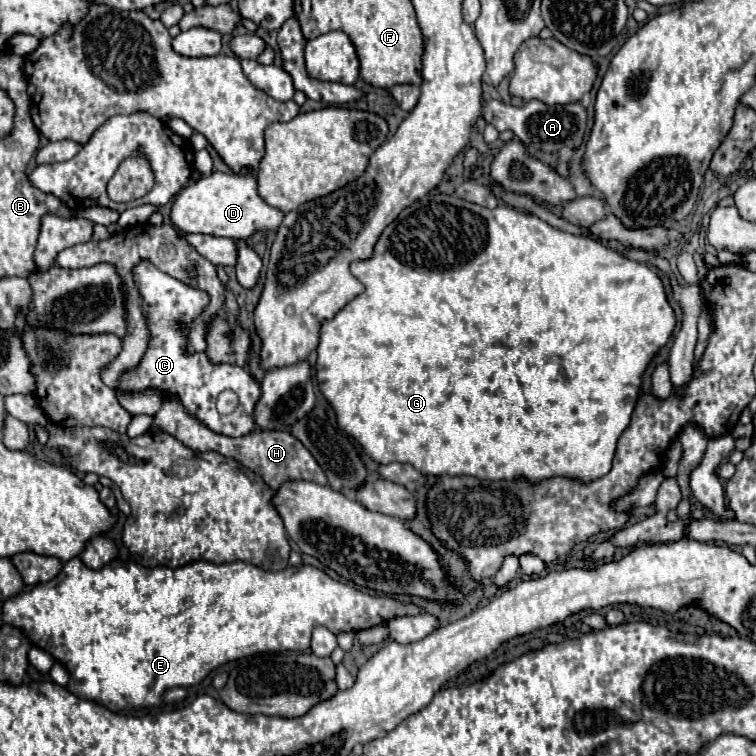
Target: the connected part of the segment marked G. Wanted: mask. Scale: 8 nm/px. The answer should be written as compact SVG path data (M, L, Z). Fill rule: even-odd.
M430 194L430 196L414 202L412 206L404 208L398 214L398 218L382 232L376 248L374 248L374 256L370 260L354 262L350 266L350 270L366 286L366 290L360 296L356 296L352 302L348 302L332 320L322 324L320 344L318 344L318 362L316 362L316 378L318 378L320 390L326 396L326 400L332 404L332 408L336 410L336 420L338 420L340 428L344 428L350 436L354 436L372 460L376 460L378 464L390 464L390 462L396 462L396 460L398 462L408 462L416 470L420 470L422 474L432 474L432 476L446 476L446 474L448 476L474 476L474 478L480 478L480 480L520 480L520 478L526 478L530 484L540 484L542 480L556 478L556 476L574 478L574 480L580 480L584 484L594 482L596 478L602 478L612 468L612 456L614 456L618 438L630 424L630 416L632 416L636 400L640 396L642 374L644 374L646 366L652 362L652 358L658 354L658 350L670 340L672 330L676 326L676 314L674 314L672 306L666 300L664 284L662 284L660 276L654 270L650 270L646 264L630 260L630 258L618 254L616 250L604 246L598 240L558 230L558 228L550 226L548 222L540 220L538 216L534 216L526 210L516 210L516 208L504 206L504 204L500 204L494 210L488 210L484 206L472 204L468 200L462 200L462 198L456 198L456 196L450 196L450 194Z

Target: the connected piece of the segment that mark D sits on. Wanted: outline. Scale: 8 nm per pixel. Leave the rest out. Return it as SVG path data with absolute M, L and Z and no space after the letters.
M212 172L208 176L202 176L192 186L188 184L174 200L172 206L172 222L174 226L184 234L210 234L210 236L222 236L222 238L250 238L252 234L266 230L276 232L280 222L284 220L284 212L276 210L274 206L268 206L258 190L258 180L252 174L224 174L224 172Z

